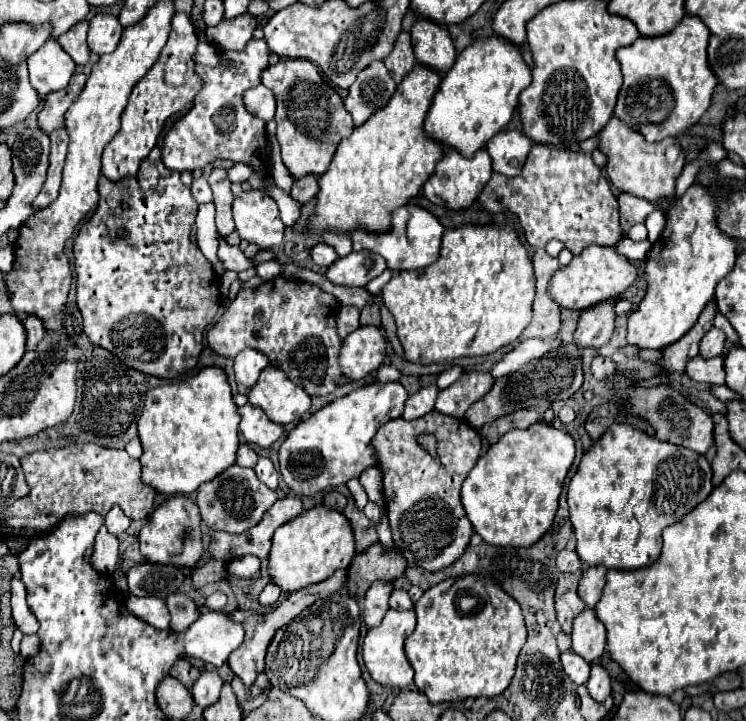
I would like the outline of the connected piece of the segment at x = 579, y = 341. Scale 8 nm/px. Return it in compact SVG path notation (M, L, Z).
M613 299L599 303L581 313L573 343L577 347L603 347L611 341L615 331L615 313L613 313Z

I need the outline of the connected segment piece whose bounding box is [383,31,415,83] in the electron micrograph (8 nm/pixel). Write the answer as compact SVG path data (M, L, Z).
M401 31L393 51L383 59L387 71L395 79L395 83L401 83L401 79L413 69L415 65L415 55L413 55L413 45L411 45L411 35L407 31Z

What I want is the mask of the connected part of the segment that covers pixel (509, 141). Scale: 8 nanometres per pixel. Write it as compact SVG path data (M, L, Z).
M509 129L497 133L489 143L487 151L493 161L493 169L501 175L515 177L523 171L523 159L527 159L527 151L531 151L533 141L523 135L523 131Z

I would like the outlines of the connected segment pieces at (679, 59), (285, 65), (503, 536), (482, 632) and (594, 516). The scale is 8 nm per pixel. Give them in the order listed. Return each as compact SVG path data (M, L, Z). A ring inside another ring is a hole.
M685 15L673 31L657 37L637 37L635 43L621 47L617 51L617 59L623 71L623 87L619 91L615 115L627 127L639 131L649 143L661 141L665 137L675 137L683 133L687 127L695 125L707 111L711 95L719 83L719 79L715 79L715 73L707 63L707 43L709 43L709 31L705 23L695 15Z
M281 59L275 65L269 65L261 73L261 83L269 87L277 99L277 141L289 173L295 179L309 173L323 175L339 141L349 137L355 127L339 93L323 81L319 69L307 59Z
M535 423L503 435L477 459L463 481L461 501L473 529L489 545L531 547L553 523L563 481L573 459L573 437L549 423Z
M463 575L445 579L429 587L415 603L417 627L405 641L405 655L415 669L415 685L431 703L463 701L467 697L501 695L515 673L515 661L527 639L527 627L519 603L511 599L497 583L483 575Z
M615 423L583 455L577 473L569 483L567 503L573 533L577 537L577 555L587 567L597 565L603 565L607 569L649 567L661 555L661 531L683 519L687 513L691 513L711 491L713 491L711 465L703 455L691 449L657 441L655 437L649 437L643 431L633 429L625 423Z

